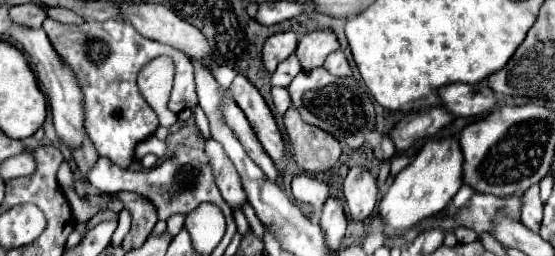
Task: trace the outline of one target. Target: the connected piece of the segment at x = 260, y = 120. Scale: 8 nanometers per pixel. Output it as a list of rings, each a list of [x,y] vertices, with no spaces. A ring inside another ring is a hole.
[[[236,75],[228,93],[236,101],[236,105],[240,105],[240,109],[244,111],[244,115],[250,121],[250,125],[252,125],[256,137],[260,139],[264,151],[274,161],[280,161],[284,151],[286,151],[286,143],[282,139],[282,133],[276,127],[276,121],[274,121],[266,101],[256,91],[256,87],[246,77]]]

